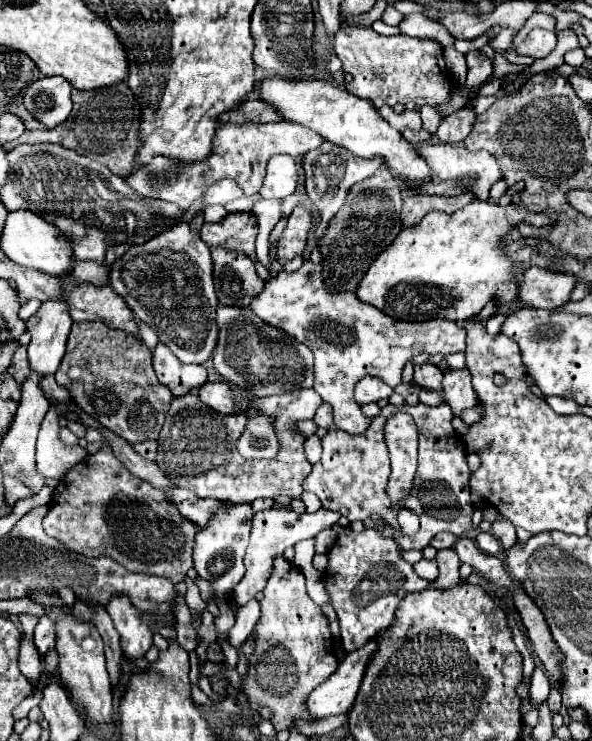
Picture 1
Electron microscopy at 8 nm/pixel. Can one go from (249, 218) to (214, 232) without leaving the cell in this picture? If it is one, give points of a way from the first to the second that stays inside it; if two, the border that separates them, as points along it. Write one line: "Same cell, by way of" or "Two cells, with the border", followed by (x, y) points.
Same cell, by way of (232, 231)

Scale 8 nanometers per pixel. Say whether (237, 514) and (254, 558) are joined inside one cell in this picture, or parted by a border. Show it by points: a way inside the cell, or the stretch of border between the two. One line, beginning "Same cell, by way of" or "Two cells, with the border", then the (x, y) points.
Two cells, with the border (229, 599), (233, 595), (234, 588), (237, 588), (237, 585), (243, 580), (246, 573), (244, 556), (248, 547), (251, 521), (254, 514)

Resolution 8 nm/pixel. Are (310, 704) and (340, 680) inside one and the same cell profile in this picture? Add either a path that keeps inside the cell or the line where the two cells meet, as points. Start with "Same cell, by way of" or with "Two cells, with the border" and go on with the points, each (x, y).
Same cell, by way of (310, 702)

